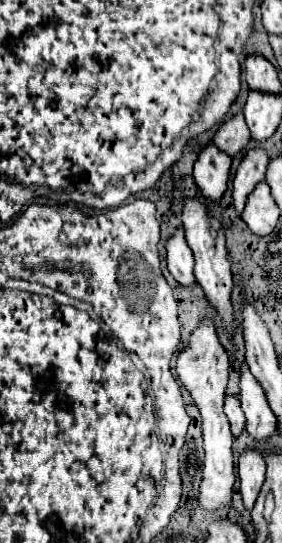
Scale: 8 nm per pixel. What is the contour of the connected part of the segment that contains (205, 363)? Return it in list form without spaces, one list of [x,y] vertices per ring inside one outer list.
[[[201,319],[195,331],[189,335],[189,343],[181,349],[177,357],[177,373],[185,389],[191,393],[201,419],[203,419],[203,445],[205,445],[205,463],[203,463],[203,483],[199,493],[199,503],[207,511],[225,509],[231,505],[231,493],[235,483],[233,473],[233,453],[231,453],[231,429],[223,413],[223,397],[227,389],[229,375],[229,355],[219,343],[217,327],[213,319]]]

